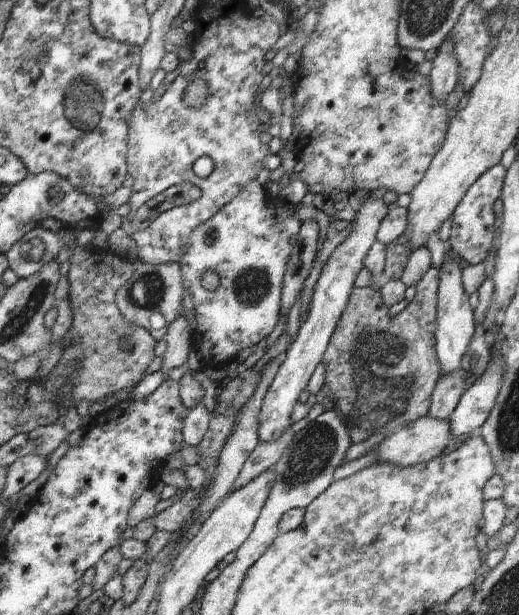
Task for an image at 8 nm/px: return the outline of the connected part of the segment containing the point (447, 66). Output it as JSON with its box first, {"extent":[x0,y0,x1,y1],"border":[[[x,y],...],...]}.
{"extent":[428,43,458,103],"border":[[[443,43],[438,48],[436,57],[432,60],[431,72],[428,75],[430,80],[430,94],[440,103],[445,103],[447,96],[455,90],[457,84],[458,64],[452,57],[452,43]]]}

